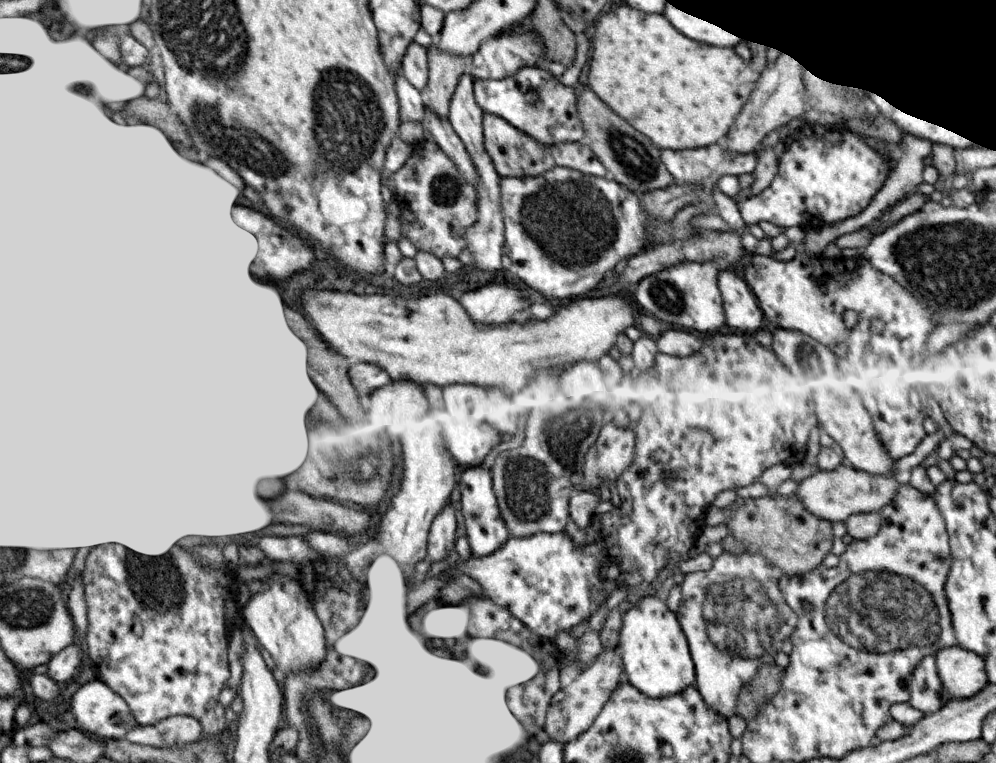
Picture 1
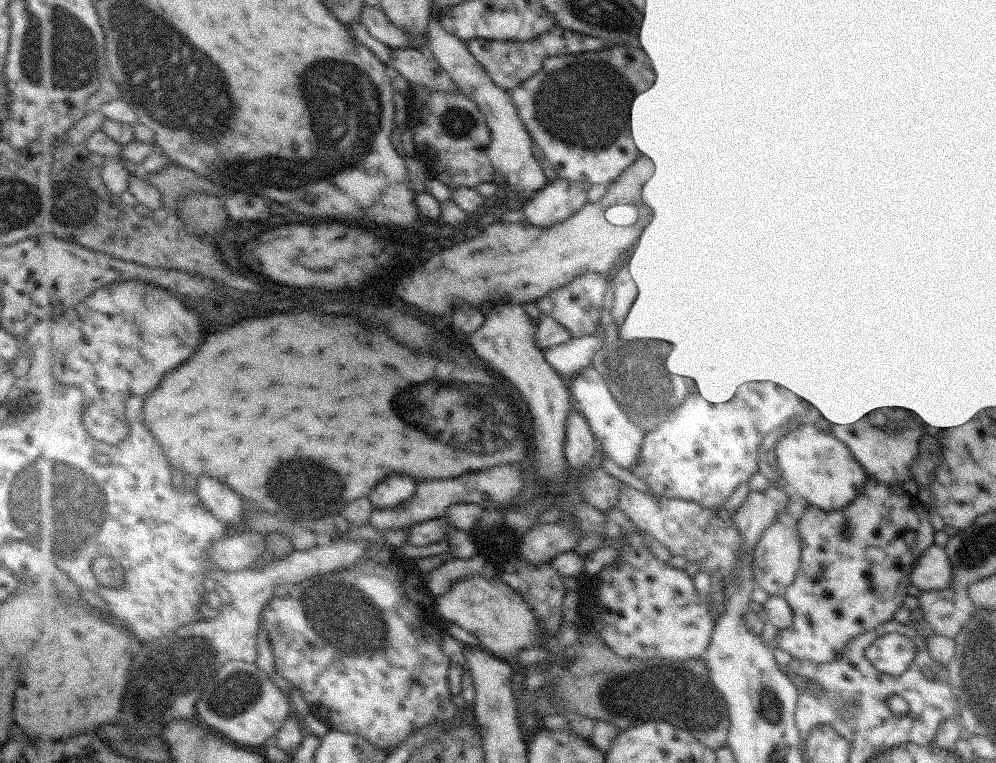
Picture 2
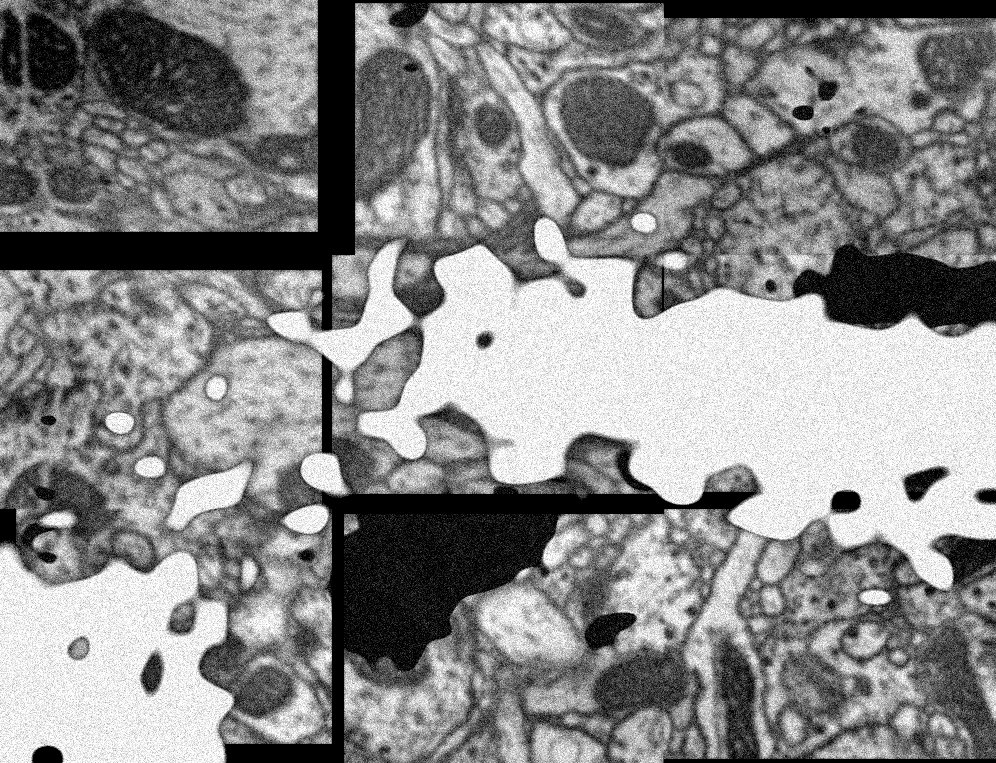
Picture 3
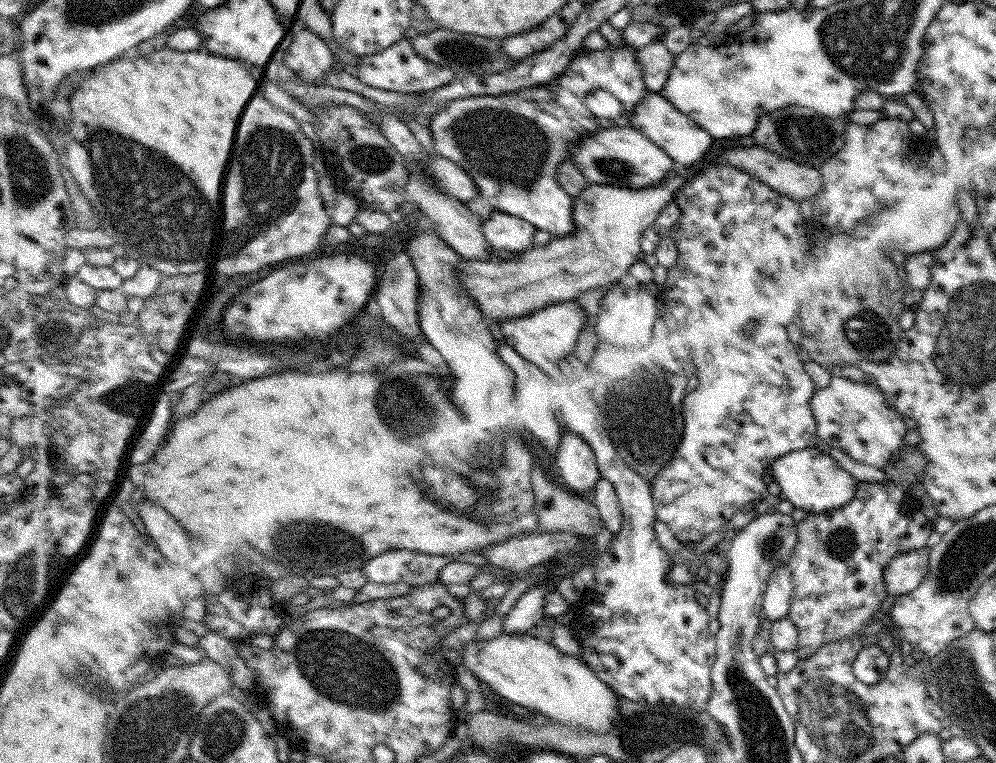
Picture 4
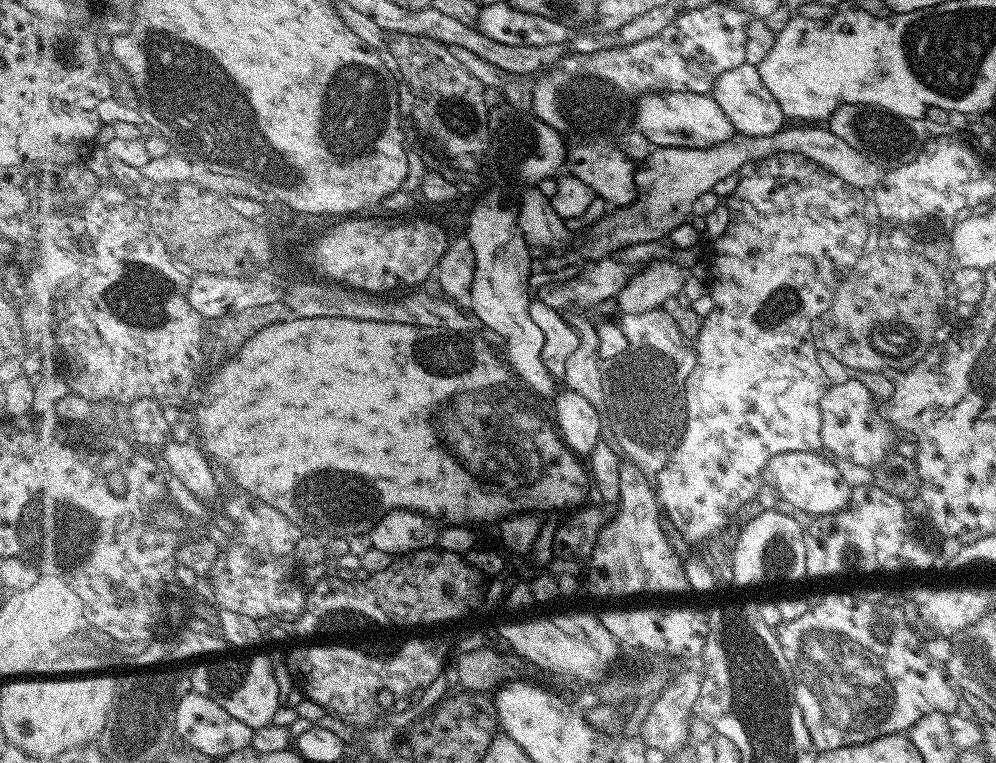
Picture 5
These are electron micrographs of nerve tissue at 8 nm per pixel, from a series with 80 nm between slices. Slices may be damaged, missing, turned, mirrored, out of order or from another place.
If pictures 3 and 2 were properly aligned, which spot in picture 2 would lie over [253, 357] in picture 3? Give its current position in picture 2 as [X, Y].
[251, 339]

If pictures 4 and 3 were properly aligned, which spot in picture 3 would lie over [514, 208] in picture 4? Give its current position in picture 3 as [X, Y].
[610, 183]

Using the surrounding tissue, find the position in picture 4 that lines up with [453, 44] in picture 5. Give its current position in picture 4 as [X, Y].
[355, 96]

